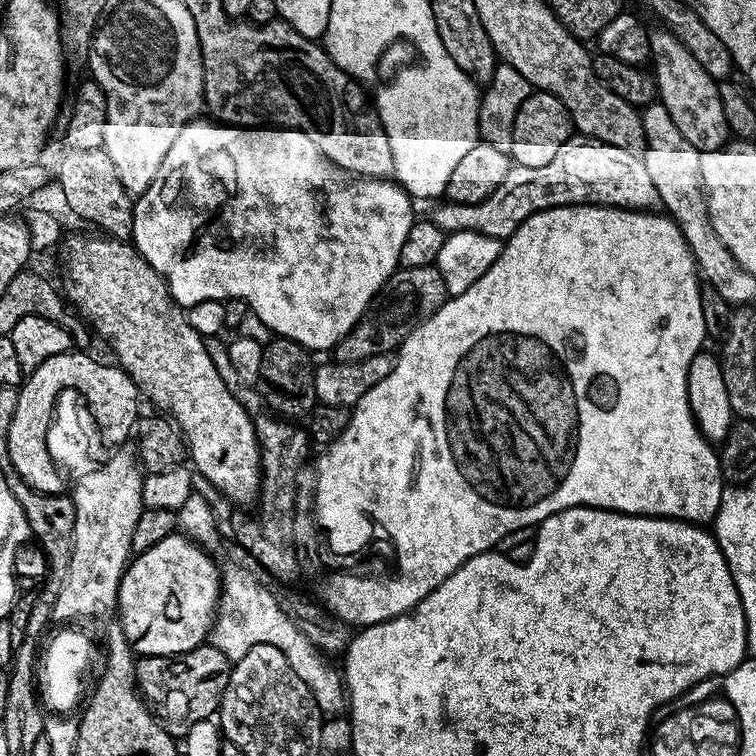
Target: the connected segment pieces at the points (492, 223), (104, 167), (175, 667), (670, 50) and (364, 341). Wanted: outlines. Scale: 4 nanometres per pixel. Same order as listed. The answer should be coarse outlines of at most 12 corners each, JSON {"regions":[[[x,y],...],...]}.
{"regions":[[[573,134],[490,198],[440,203],[446,234],[507,238],[567,204],[652,210],[643,155]],[[103,148],[65,151],[58,183],[85,225],[131,241],[134,200]],[[211,642],[141,656],[136,686],[174,738],[217,715],[233,661]],[[664,28],[649,35],[659,103],[700,153],[730,138],[719,85]],[[427,264],[397,268],[335,359],[395,353],[449,294]]]}

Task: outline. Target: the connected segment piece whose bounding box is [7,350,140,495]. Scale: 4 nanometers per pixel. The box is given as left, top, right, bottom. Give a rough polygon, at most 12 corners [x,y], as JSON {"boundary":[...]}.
{"boundary":[[82,350],[42,362],[17,389],[7,453],[36,492],[65,477],[48,452],[60,392],[91,406],[101,438],[131,437],[140,391]]}

